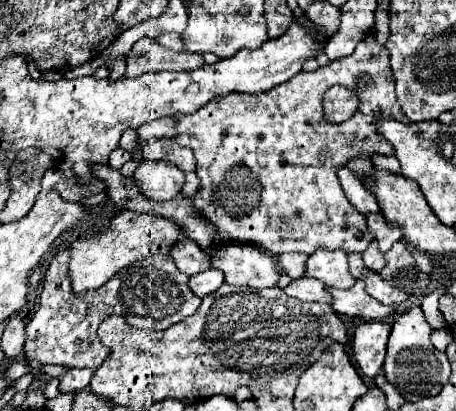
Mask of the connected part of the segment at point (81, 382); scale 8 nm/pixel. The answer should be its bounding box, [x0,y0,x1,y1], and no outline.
[60,368,94,392]

